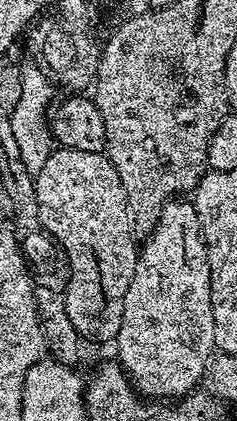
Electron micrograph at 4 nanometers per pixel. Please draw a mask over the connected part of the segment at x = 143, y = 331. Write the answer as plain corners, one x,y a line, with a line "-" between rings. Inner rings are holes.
191,199
169,202
156,229
143,241
130,290
126,290
122,330
118,330
114,347
120,355
120,367
141,397
183,398
201,383
216,339
214,310
208,303
208,251

